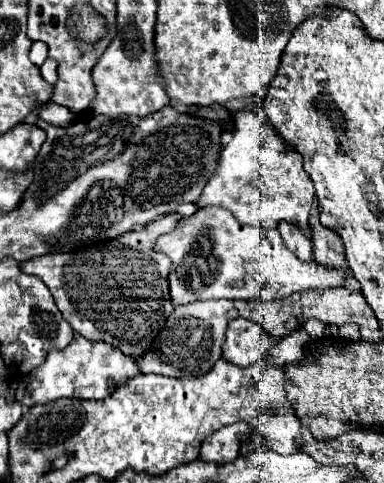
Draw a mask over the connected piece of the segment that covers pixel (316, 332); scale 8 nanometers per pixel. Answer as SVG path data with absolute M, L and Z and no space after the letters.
M309 319L309 321L305 321L305 325L303 325L303 329L311 335L311 339L317 339L317 337L323 337L323 333L325 333L325 323L323 321L313 321L313 319Z

